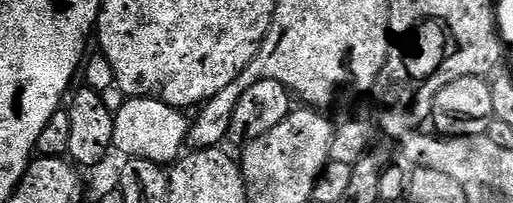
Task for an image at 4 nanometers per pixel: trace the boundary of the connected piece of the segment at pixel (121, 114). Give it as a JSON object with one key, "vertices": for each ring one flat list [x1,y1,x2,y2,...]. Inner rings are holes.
{"vertices":[[134,97,114,113,113,150,124,153,125,158,137,157,153,161,155,165,168,167,185,152,190,121,181,110,154,97]]}

